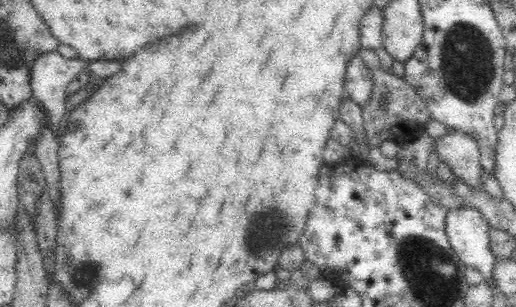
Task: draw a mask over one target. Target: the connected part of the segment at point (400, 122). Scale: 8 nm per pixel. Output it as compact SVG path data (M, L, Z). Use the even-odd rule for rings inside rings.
M382 66L372 68L372 86L366 104L360 106L363 119L364 137L370 147L380 147L382 142L392 140L399 146L412 138L417 138L426 131L428 122L434 122L432 113L425 102L406 79L387 72Z

